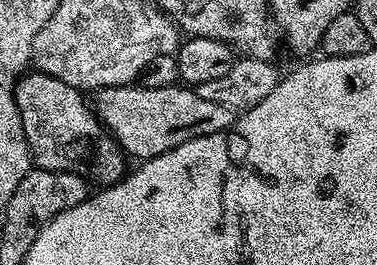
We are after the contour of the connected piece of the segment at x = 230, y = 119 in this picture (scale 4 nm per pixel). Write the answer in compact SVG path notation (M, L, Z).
M122 84L119 88L97 89L95 100L92 100L96 115L106 125L107 132L114 137L115 142L122 147L127 157L138 156L139 161L151 160L154 156L164 154L192 138L200 138L208 134L223 132L225 128L234 125L235 109L224 106L220 102L212 102L208 98L200 98L200 94L190 86L160 86L159 88L144 88L141 84Z

